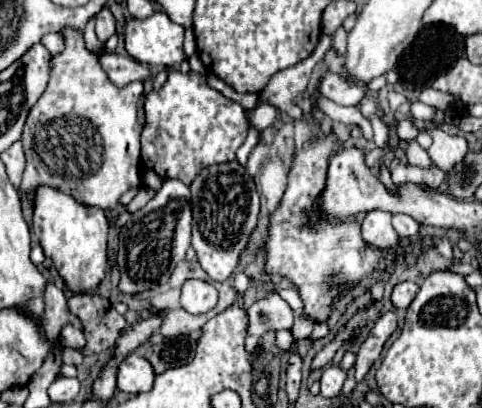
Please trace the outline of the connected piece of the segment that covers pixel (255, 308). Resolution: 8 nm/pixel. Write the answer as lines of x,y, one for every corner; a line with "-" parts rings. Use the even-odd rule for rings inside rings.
277,293
265,297
263,301
253,303
247,309
247,317
249,317
249,327
247,327
245,349
249,353
257,349
257,343
267,329
291,329
293,327
293,311
289,303
283,301

